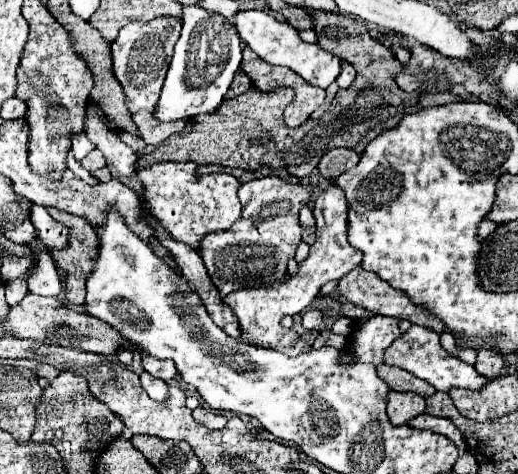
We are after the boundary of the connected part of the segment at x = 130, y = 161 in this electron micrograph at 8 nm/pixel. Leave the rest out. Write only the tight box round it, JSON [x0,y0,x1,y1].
[85,114,145,196]

